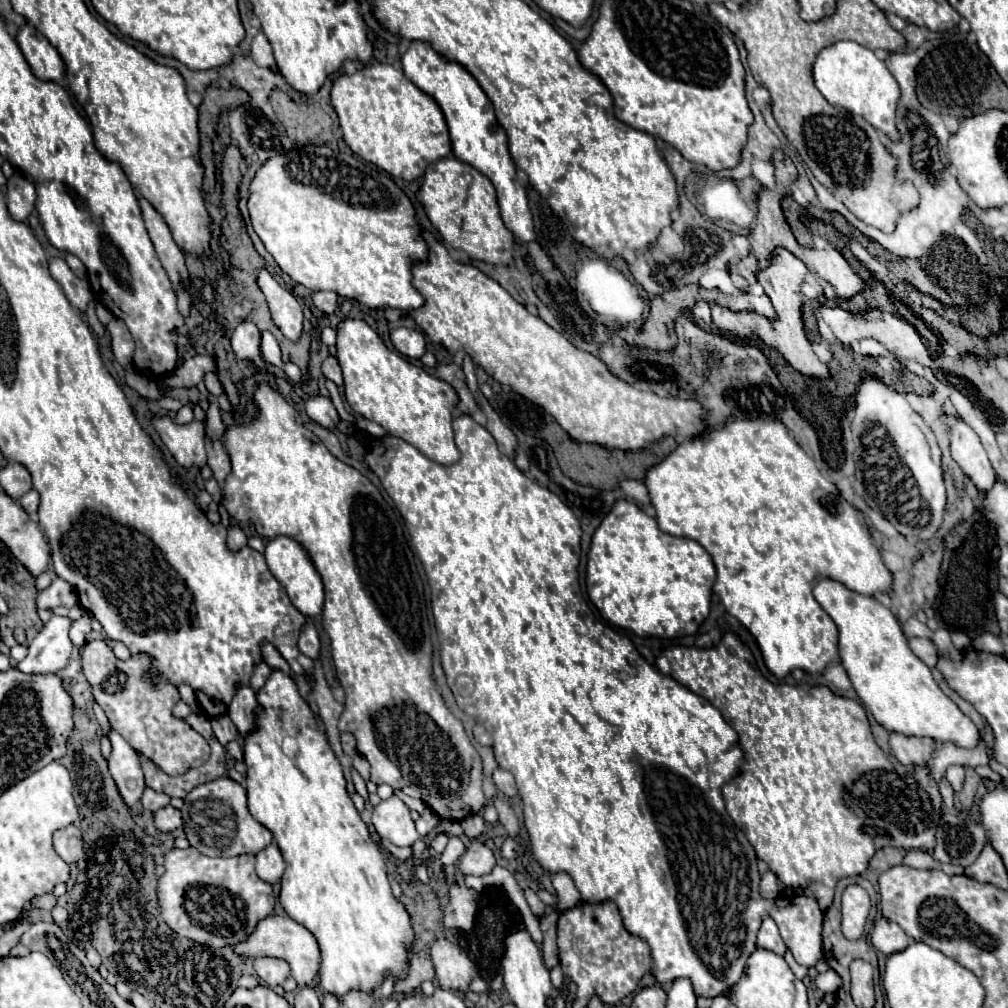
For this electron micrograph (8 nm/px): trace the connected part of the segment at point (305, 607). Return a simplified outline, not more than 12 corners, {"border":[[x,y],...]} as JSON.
{"border":[[290,537],[264,551],[292,605],[320,615],[324,587],[308,553]]}

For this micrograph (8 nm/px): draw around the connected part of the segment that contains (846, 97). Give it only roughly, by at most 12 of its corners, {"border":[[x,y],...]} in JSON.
{"border":[[820,51],[814,83],[830,105],[898,141],[900,87],[874,51]]}

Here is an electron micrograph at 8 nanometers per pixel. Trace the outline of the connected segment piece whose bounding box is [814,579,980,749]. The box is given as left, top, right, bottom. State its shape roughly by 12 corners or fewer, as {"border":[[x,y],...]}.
{"border":[[832,579],[814,597],[842,667],[886,731],[966,749],[978,727],[890,609]]}

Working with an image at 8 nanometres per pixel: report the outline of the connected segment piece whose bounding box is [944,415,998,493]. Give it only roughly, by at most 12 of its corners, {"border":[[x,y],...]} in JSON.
{"border":[[944,415],[952,457],[986,493],[998,481],[980,437],[964,421]]}

